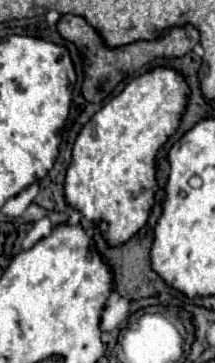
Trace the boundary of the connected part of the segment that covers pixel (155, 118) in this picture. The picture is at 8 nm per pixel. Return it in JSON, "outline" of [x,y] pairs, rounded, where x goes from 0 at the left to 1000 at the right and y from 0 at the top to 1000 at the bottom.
{"outline":[[[716,190],[707,201],[670,201],[633,218],[614,218],[577,251],[558,262],[540,262],[521,278],[502,278],[456,311],[437,311],[437,322],[419,328],[419,339],[400,339],[381,350],[381,361],[363,366],[344,399],[335,399],[335,449],[316,455],[307,466],[307,488],[298,488],[298,548],[326,570],[344,570],[353,581],[381,587],[381,598],[437,620],[484,620],[493,614],[493,631],[474,636],[484,647],[484,664],[502,680],[549,680],[549,675],[577,675],[614,647],[633,647],[688,609],[688,587],[698,587],[698,570],[716,559],[716,526],[735,521],[735,504],[726,504],[726,488],[716,488],[716,433],[726,421],[744,416],[744,405],[781,388],[781,377],[819,361],[828,339],[837,339],[837,317],[865,295],[865,267],[874,267],[874,234],[856,229],[856,212],[828,201],[828,196],[791,196],[791,190]]]}

